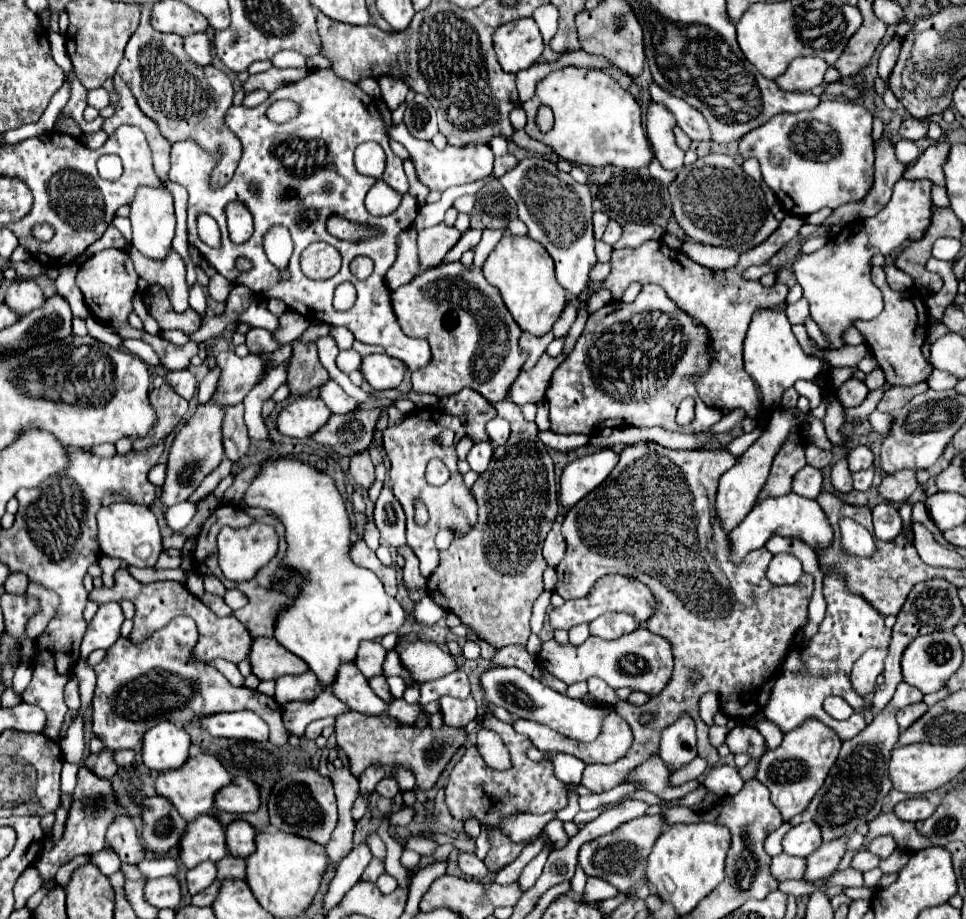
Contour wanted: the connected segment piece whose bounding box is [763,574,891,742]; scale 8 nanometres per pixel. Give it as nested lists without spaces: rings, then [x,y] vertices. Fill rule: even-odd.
[[[827,574],[825,582],[823,582],[823,592],[825,592],[825,600],[827,600],[827,614],[819,626],[819,632],[811,638],[809,646],[801,652],[803,670],[799,670],[799,672],[781,670],[781,674],[777,676],[777,680],[773,684],[769,702],[763,712],[765,712],[765,718],[769,722],[773,722],[783,734],[799,728],[799,724],[803,724],[809,718],[817,718],[845,742],[845,740],[857,736],[865,728],[865,720],[861,714],[865,702],[859,694],[855,694],[855,690],[851,686],[851,680],[849,680],[851,668],[853,668],[855,660],[863,654],[863,650],[867,650],[875,644],[879,644],[881,648],[883,648],[883,644],[889,644],[891,630],[885,628],[883,614],[877,612],[875,608],[871,608],[869,600],[865,600],[863,596],[859,596],[847,588],[843,576]],[[831,694],[845,698],[847,704],[853,706],[855,712],[851,718],[833,720],[831,716],[827,716],[827,712],[823,710],[823,700]]]

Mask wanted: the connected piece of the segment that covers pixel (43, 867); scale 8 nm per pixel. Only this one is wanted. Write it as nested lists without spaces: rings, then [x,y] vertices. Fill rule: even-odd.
[[[81,766],[79,776],[77,776],[75,792],[71,794],[71,808],[69,808],[69,816],[67,816],[67,822],[65,822],[65,832],[59,838],[59,842],[55,844],[55,848],[51,852],[41,852],[39,860],[35,862],[35,868],[41,872],[43,884],[47,884],[49,890],[55,888],[55,872],[63,864],[67,864],[69,860],[73,860],[79,854],[99,852],[105,846],[105,832],[107,832],[107,828],[115,822],[115,818],[119,814],[129,816],[129,812],[123,806],[119,806],[117,796],[115,796],[115,792],[111,788],[111,780],[99,778],[87,766]],[[67,828],[73,828],[73,830],[77,828],[79,832],[67,832]]]

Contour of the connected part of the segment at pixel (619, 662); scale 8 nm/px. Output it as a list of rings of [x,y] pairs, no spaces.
[[[639,626],[637,630],[617,638],[617,640],[603,640],[597,636],[589,636],[583,644],[559,644],[557,640],[547,640],[541,644],[541,650],[537,654],[537,662],[551,672],[561,682],[575,684],[581,680],[587,680],[591,676],[597,676],[605,680],[611,688],[627,686],[631,690],[641,690],[649,696],[663,690],[667,680],[671,678],[671,646],[661,636],[651,634],[645,626]]]

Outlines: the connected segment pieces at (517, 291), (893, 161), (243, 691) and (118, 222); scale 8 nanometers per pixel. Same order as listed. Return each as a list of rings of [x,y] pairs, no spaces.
[[[503,236],[483,264],[485,278],[499,288],[503,302],[523,332],[543,336],[551,332],[567,306],[567,290],[555,280],[555,270],[547,250],[529,236]]]
[[[879,138],[875,142],[875,184],[865,200],[842,205],[833,210],[833,214],[825,220],[825,226],[848,224],[855,218],[875,216],[891,198],[895,182],[903,176],[907,164],[899,162],[895,156],[895,146],[889,138]]]
[[[177,616],[165,628],[141,642],[119,638],[107,650],[107,656],[95,666],[97,686],[93,694],[93,734],[97,734],[107,748],[137,750],[143,744],[147,728],[153,728],[163,720],[189,724],[209,714],[237,710],[257,712],[269,726],[269,742],[275,746],[287,744],[289,734],[281,722],[281,706],[275,698],[245,686],[231,686],[213,664],[195,660],[193,648],[197,638],[199,632],[195,622],[189,616]]]
[[[116,216],[112,222],[112,225],[117,227],[119,231],[121,231],[124,235],[124,237],[127,240],[127,245],[132,245],[131,239],[132,239],[132,229],[131,229],[131,222],[128,217],[118,217]]]

